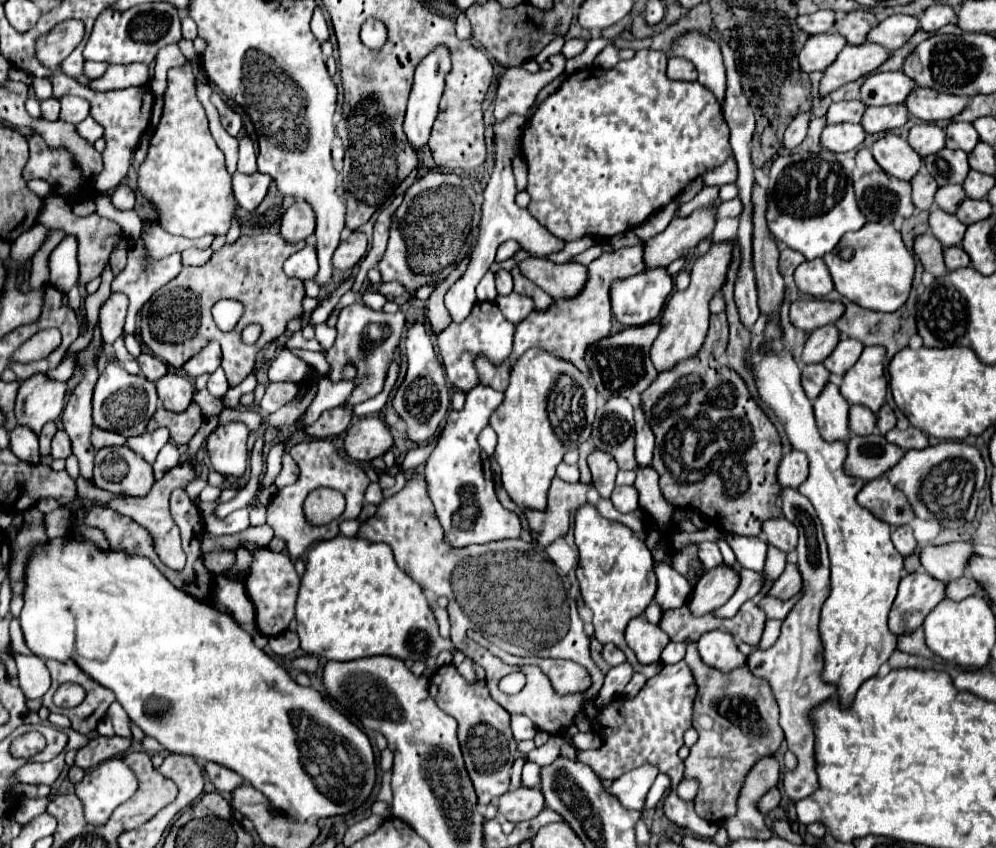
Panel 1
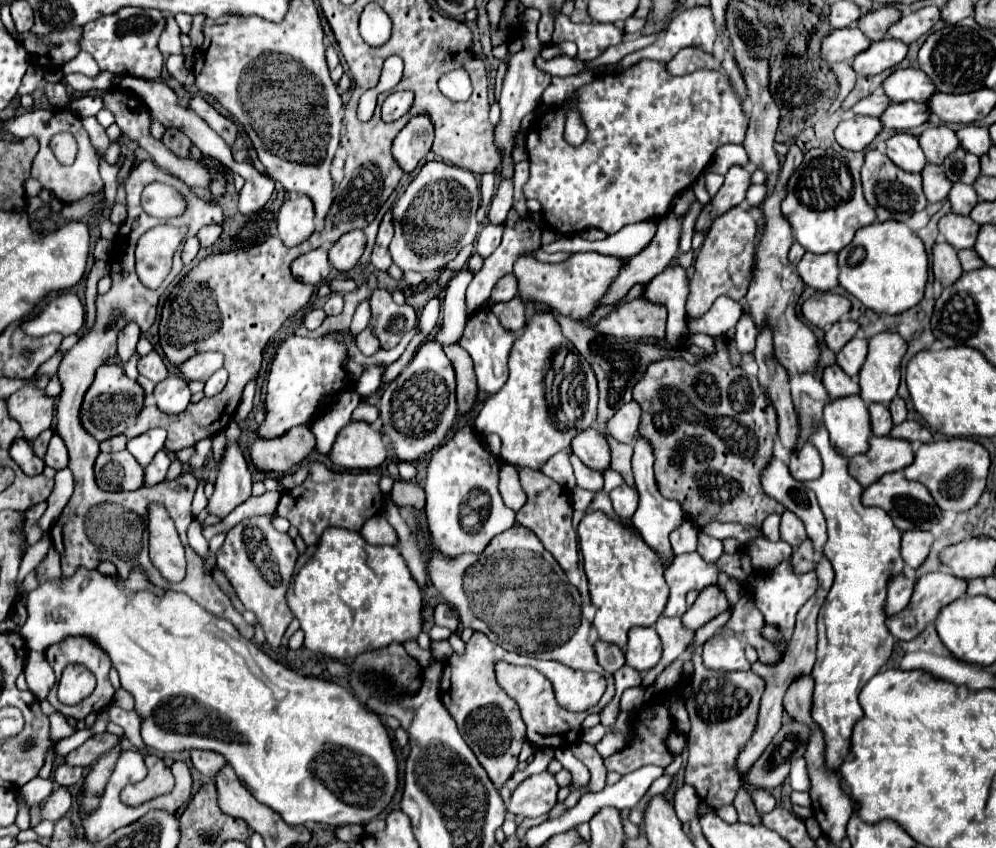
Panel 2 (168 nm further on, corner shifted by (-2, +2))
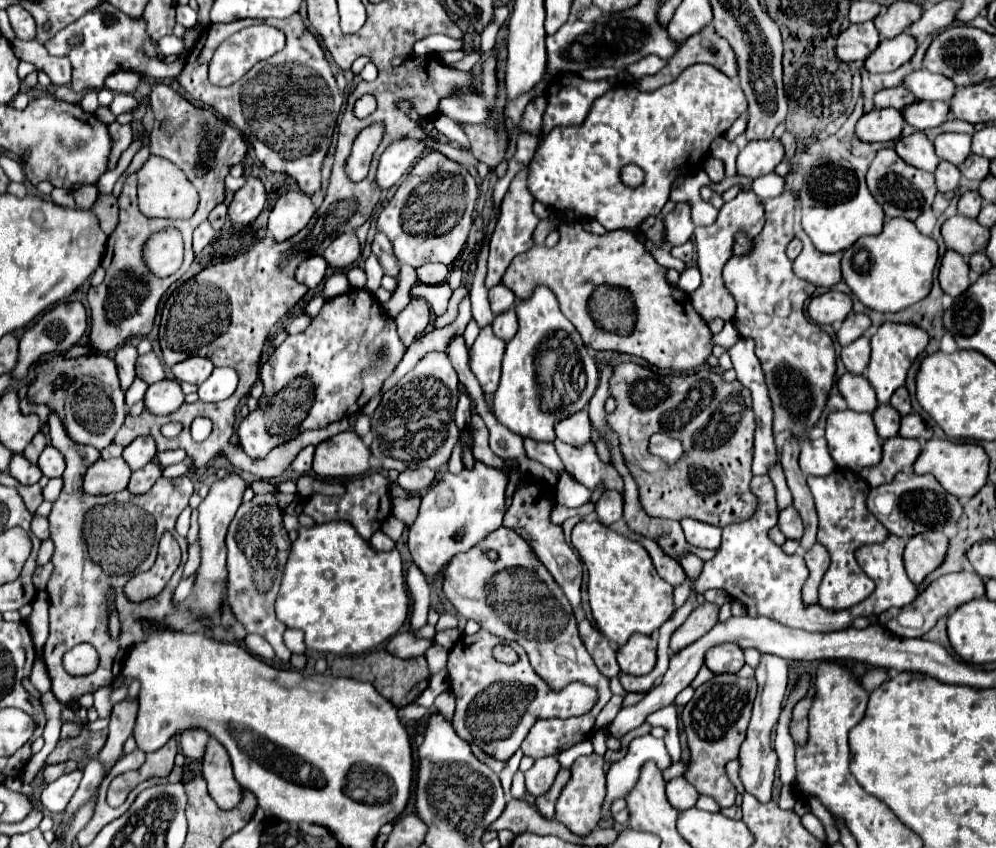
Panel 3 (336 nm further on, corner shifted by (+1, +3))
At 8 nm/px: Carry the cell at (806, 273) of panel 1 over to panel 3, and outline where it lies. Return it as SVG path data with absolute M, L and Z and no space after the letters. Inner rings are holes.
M795 225L794 231L798 235L796 237L803 243L802 253L794 261L794 273L800 279L810 281L814 285L834 287L842 279L840 275L842 253L832 253L832 255L820 253L812 247L812 241L808 239L801 225Z

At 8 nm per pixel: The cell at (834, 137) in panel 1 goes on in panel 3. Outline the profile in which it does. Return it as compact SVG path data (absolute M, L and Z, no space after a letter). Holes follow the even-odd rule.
M872 109L856 123L856 137L860 141L892 141L902 131L902 115L898 109Z

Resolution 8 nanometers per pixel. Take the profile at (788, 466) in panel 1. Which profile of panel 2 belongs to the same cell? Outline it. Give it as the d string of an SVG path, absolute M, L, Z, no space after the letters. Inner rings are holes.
M807 442L803 448L799 448L791 456L791 460L789 460L789 472L799 482L807 482L807 480L819 478L821 472L823 472L819 450L811 442Z

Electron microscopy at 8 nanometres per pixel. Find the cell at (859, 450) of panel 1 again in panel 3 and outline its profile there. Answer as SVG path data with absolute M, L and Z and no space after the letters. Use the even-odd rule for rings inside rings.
M892 437L882 441L882 459L878 465L864 467L860 471L860 477L870 485L878 487L884 483L890 483L898 471L910 469L920 453L920 445L914 439L904 437Z

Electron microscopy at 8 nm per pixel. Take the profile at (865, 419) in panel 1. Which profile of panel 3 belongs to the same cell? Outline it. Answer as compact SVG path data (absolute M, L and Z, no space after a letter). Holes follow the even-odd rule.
M878 405L876 411L872 413L874 417L874 423L876 423L876 431L882 439L888 439L888 437L894 437L898 433L898 427L900 427L900 413L890 407L890 405Z

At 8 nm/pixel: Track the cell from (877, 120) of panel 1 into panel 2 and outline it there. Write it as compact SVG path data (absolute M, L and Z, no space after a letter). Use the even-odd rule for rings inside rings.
M899 102L899 104L891 104L887 108L887 112L883 112L881 122L885 128L893 128L897 132L905 132L909 128L917 128L921 124L925 124L929 120L931 112L927 108L925 102Z

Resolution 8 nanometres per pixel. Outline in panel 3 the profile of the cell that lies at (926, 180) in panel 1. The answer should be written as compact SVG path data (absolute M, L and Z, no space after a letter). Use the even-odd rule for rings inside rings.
M940 161L938 163L938 167L934 171L934 177L936 177L938 193L954 191L958 187L958 181L960 181L960 173L956 171L956 165L952 165L948 161Z

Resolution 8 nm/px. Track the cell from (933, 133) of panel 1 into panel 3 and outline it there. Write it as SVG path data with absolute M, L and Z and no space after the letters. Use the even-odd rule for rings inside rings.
M940 133L932 143L936 149L936 155L940 155L942 161L950 161L954 165L962 163L970 155L970 135Z

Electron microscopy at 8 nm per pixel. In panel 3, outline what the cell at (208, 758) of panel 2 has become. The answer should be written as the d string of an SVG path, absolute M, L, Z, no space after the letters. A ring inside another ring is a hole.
M192 729L192 731L184 731L180 735L180 749L182 753L192 759L192 761L202 761L204 753L206 753L206 743L208 743L210 735L206 731L200 729Z

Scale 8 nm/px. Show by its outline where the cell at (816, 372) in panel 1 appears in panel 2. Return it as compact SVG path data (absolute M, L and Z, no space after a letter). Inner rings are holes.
M837 364L823 370L823 384L825 384L831 400L859 394L859 384L851 376L847 376Z

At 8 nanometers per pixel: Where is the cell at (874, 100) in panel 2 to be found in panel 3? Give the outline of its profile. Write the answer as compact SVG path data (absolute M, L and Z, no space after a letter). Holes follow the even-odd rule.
M890 87L890 89L882 89L874 95L874 107L876 109L884 109L884 107L906 107L908 103L914 103L916 99L910 95L910 91L904 91L904 87Z

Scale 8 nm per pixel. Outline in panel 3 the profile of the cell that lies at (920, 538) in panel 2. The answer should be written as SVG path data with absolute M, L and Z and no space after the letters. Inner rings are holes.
M938 531L912 535L904 549L904 567L906 567L908 577L914 583L922 583L922 579L930 571L934 571L944 559L946 545L948 545L948 537Z

